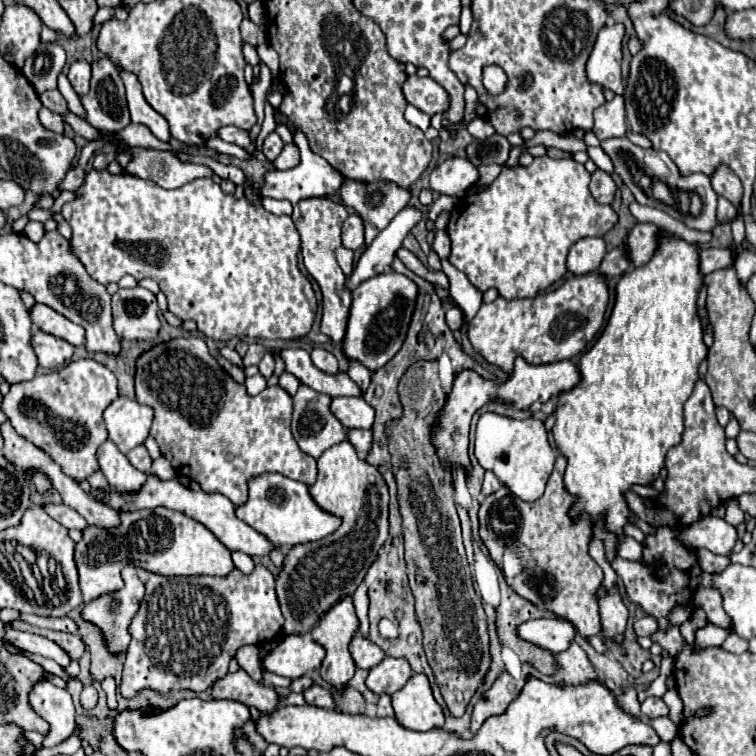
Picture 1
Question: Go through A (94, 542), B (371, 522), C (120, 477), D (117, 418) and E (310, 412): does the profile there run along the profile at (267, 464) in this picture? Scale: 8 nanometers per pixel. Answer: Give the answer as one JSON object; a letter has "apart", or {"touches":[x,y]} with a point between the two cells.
{"A":"apart","B":{"touches":[316,472]},"C":"apart","D":{"touches":[153,412]},"E":{"touches":[293,436]}}

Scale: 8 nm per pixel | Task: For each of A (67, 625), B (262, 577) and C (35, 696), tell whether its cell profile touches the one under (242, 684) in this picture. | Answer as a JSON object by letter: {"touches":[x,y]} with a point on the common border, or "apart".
{"A":"apart","B":{"touches":[219,678]},"C":"apart"}

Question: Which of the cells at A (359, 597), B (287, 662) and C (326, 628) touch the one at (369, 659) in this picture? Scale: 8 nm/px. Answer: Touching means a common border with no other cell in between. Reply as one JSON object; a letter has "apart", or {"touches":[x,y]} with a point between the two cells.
{"A":{"touches":[362,635]},"B":"apart","C":{"touches":[350,653]}}

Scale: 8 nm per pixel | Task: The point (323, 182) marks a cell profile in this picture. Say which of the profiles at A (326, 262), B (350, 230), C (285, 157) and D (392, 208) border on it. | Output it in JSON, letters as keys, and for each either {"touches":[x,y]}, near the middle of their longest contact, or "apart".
{"A":{"touches":[309,197]},"B":"apart","C":{"touches":[294,165]},"D":{"touches":[339,184]}}

